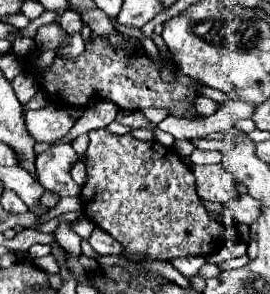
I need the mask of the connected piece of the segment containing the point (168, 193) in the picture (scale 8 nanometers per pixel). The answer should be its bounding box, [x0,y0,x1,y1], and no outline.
[82,129,240,261]

